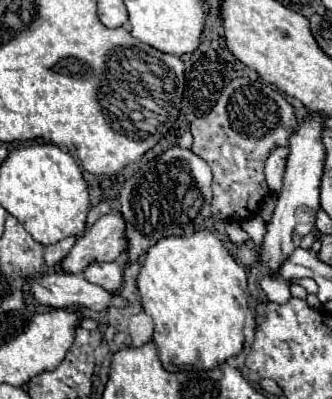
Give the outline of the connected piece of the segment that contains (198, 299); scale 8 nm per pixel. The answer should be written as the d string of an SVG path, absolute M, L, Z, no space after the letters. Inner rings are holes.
M201 229L189 237L169 237L153 245L137 287L143 311L155 323L153 343L167 371L179 371L181 365L209 371L243 351L247 275L211 231Z

